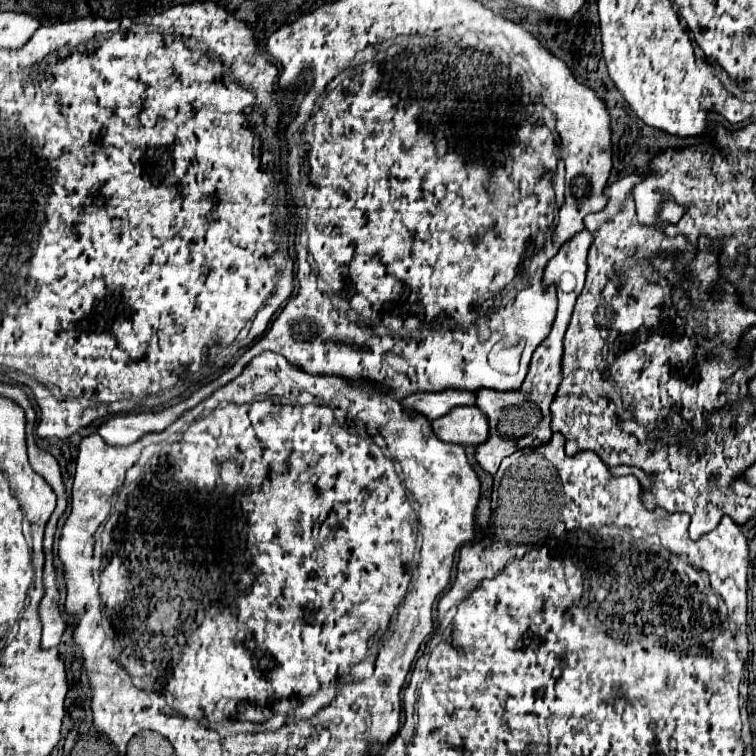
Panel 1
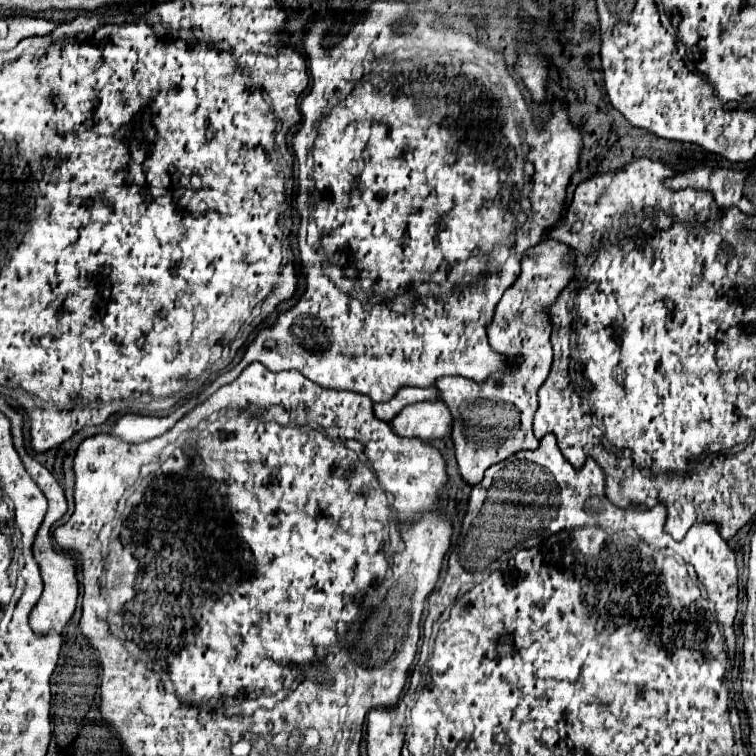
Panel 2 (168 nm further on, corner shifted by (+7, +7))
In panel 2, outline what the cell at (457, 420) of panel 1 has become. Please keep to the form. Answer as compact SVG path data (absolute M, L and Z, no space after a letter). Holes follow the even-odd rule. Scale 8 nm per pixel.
M442 401L416 403L402 409L392 419L392 427L402 437L420 437L422 441L444 439L452 433L452 413Z

